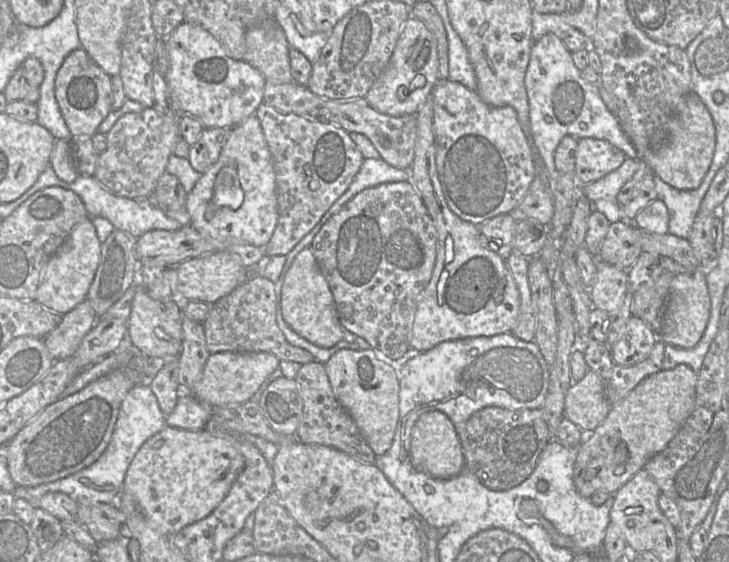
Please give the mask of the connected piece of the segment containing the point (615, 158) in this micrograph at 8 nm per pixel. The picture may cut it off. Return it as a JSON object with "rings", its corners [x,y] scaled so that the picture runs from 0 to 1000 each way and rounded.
{"rings":[[[798,246],[793,249],[789,313],[793,326],[805,329],[820,322],[849,299],[859,276],[831,249]]]}

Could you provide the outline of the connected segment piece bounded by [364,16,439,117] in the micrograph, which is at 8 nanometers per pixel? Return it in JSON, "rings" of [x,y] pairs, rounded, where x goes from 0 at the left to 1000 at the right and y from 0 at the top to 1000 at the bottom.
{"rings":[[[562,28],[554,41],[534,110],[501,169],[502,181],[517,199],[538,208],[571,205],[590,174],[601,141],[598,71],[584,44]]]}

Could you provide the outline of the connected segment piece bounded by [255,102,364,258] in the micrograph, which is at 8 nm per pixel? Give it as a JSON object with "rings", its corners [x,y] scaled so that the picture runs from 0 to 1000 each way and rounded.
{"rings":[[[362,181],[350,205],[372,274],[381,359],[381,393],[361,443],[366,459],[392,456],[477,336],[499,281],[479,237],[458,221],[388,201]]]}

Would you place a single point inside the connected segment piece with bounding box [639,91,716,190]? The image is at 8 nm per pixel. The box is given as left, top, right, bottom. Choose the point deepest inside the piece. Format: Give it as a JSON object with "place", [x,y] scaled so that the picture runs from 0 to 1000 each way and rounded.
{"place":[934,283]}

